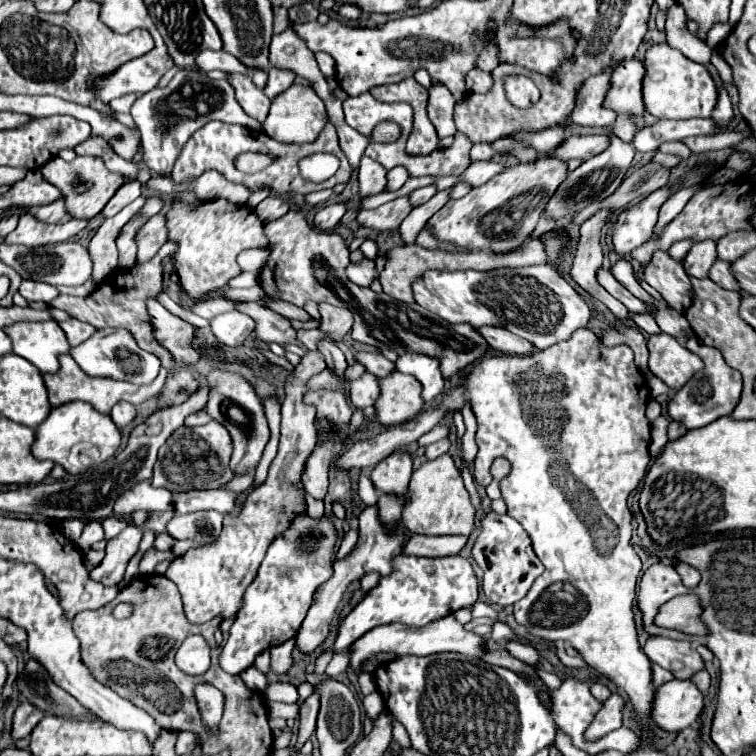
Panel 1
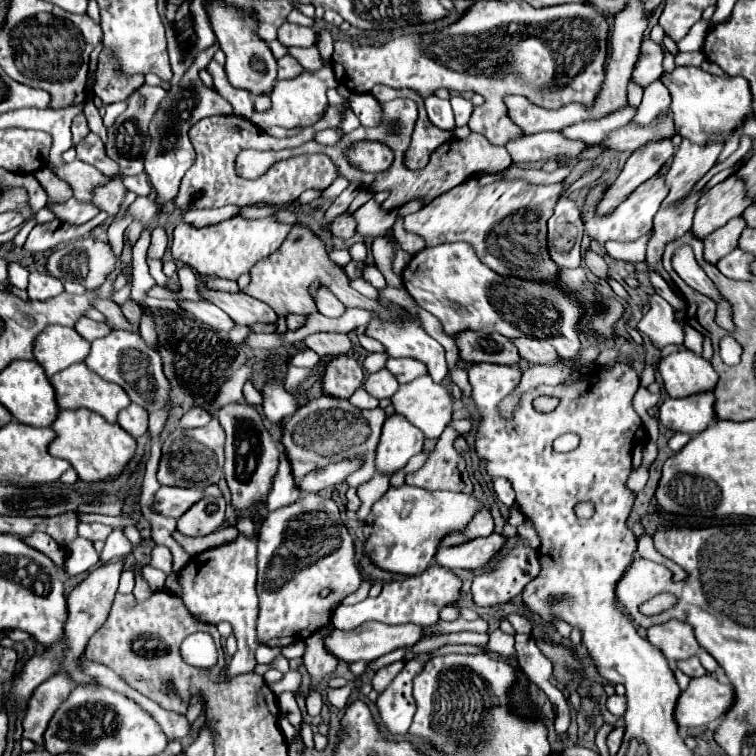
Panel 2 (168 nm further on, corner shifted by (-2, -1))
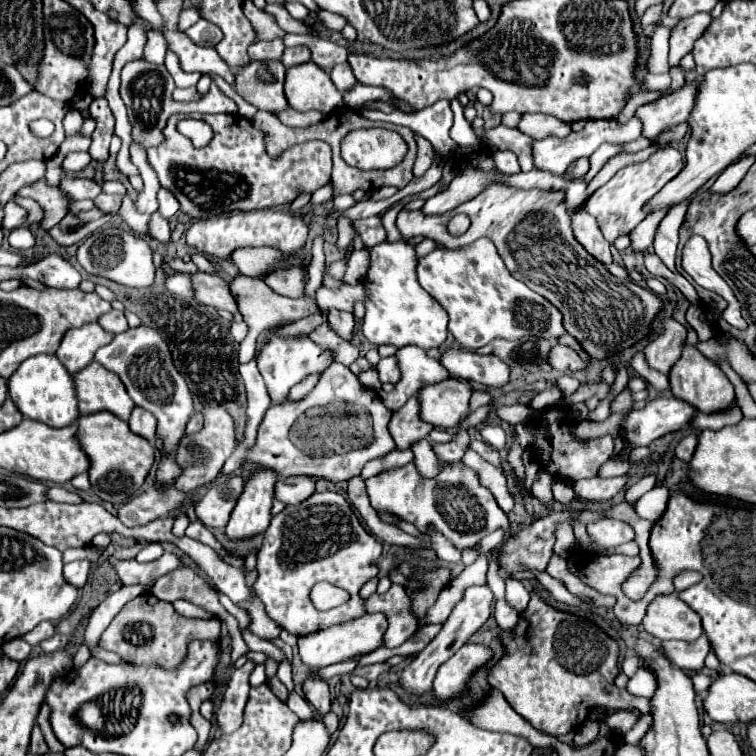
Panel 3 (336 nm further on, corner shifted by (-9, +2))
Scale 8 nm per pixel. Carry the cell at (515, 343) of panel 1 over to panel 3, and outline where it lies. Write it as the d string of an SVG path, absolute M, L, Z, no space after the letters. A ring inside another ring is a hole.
M554 345L550 349L550 365L558 371L558 373L578 373L582 369L586 369L588 365L578 357L578 353L566 345Z

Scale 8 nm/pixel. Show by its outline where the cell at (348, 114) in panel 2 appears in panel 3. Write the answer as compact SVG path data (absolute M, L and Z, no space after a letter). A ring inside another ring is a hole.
M446 99L440 101L440 105L430 105L412 114L400 111L384 114L378 110L361 110L360 113L371 121L390 122L414 129L416 133L424 135L434 145L436 153L444 157L452 157L456 149L456 143L448 135L452 127L452 109L450 109L450 101Z

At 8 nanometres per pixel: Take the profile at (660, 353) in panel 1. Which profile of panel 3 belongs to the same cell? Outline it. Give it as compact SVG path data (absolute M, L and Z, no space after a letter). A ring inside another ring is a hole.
M684 345L682 357L670 369L670 389L676 399L694 405L700 413L722 411L730 407L730 403L734 401L734 385L728 381L724 371L712 359L704 359L702 353L698 353L694 347L688 345Z

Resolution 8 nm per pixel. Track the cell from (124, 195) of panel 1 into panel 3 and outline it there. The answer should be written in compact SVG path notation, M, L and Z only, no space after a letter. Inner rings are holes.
M64 179L60 183L60 189L74 201L80 199L94 199L102 193L102 185L92 179Z

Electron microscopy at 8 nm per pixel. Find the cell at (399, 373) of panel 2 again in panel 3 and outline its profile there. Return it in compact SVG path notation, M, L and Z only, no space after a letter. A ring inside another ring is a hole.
M402 347L398 349L396 359L402 371L402 379L396 383L392 393L386 393L386 397L382 399L382 403L386 403L390 411L398 411L398 407L402 407L412 395L416 395L420 387L450 377L450 373L436 359L428 357L420 347Z

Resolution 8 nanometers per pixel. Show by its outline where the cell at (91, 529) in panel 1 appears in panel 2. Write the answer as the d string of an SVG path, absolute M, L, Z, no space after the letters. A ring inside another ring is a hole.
M77 538L67 548L67 556L65 556L65 562L63 562L63 572L69 578L75 578L83 572L89 572L97 562L99 562L99 554L95 552L93 544L85 538Z

